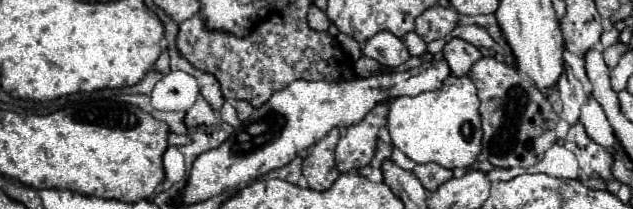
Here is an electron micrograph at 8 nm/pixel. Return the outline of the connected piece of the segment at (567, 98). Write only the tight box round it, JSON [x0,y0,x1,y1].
[557,66,587,126]

